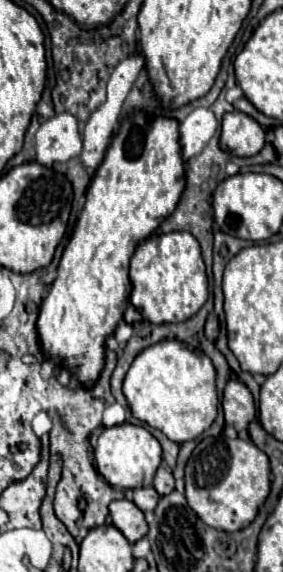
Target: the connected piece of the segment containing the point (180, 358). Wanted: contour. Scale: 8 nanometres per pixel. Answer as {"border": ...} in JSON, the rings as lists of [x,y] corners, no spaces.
{"border":[[[163,340],[137,354],[123,380],[123,394],[133,416],[159,428],[169,440],[183,444],[207,430],[217,416],[217,386],[211,358],[181,340]]]}

